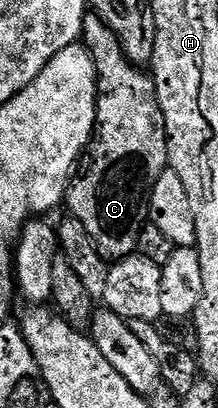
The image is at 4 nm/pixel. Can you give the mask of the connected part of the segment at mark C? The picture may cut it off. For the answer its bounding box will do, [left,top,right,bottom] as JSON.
[66,16,169,263]

